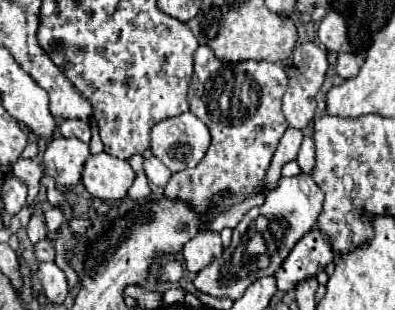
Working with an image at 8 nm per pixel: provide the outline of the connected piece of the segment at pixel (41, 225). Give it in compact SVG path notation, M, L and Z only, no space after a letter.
M35 211L31 215L31 221L27 225L27 235L29 235L31 243L37 243L37 241L47 237L47 225L45 225L45 219L43 219L41 211Z

